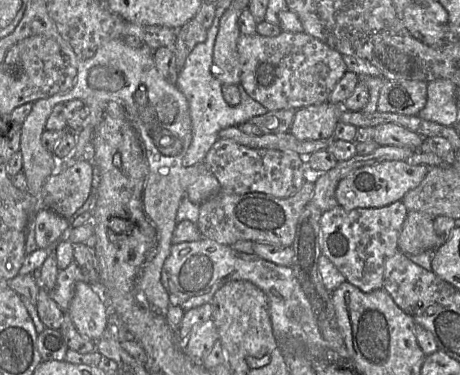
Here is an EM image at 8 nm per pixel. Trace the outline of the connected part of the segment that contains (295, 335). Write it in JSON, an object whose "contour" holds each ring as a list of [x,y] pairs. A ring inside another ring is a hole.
{"contour":[[[202,238],[172,244],[161,271],[161,282],[169,295],[170,305],[180,306],[184,311],[210,303],[219,288],[234,280],[249,281],[266,294],[273,334],[283,357],[286,357],[286,350],[315,359],[330,356],[312,306],[291,266],[281,266],[255,254],[238,252],[229,245]]]}

